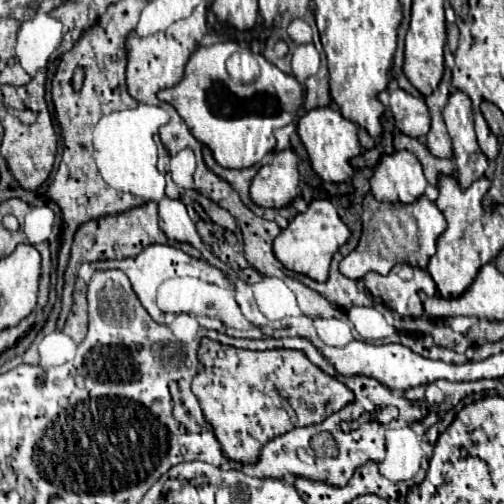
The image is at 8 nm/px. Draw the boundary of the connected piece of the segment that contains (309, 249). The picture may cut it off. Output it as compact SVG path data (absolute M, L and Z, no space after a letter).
M314 199L304 213L298 213L290 225L274 239L274 255L280 259L280 263L294 271L308 275L316 281L328 279L328 269L332 255L338 251L340 245L344 245L350 237L350 229L346 223L338 217L336 207L328 199Z

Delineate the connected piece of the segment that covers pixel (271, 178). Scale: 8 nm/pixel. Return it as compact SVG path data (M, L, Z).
M292 149L276 151L268 165L262 165L252 179L250 197L260 207L286 207L298 195L298 157Z

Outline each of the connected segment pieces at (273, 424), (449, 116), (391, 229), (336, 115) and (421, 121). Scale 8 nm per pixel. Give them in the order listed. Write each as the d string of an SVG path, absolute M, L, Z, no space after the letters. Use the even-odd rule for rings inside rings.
M202 339L198 361L204 369L196 373L192 391L212 423L224 455L242 463L254 463L262 445L270 439L294 427L322 423L354 399L354 393L344 383L320 371L296 349L250 351Z
M454 91L442 111L448 133L452 137L454 161L456 161L456 177L460 187L468 187L472 181L480 179L488 169L488 159L480 151L474 133L472 121L472 103L470 97L462 91Z
M372 195L365 197L360 245L340 261L342 275L350 279L362 279L370 271L386 275L398 263L426 269L430 257L436 252L438 235L446 229L446 220L441 211L425 195L412 204L383 203L376 201ZM412 251L416 253L412 255Z
M316 107L316 111L308 111L298 119L296 127L308 155L314 171L324 179L332 183L348 181L354 175L354 169L350 165L350 159L360 155L360 143L358 143L358 127L344 119L338 109L332 107Z
M386 89L378 99L392 111L396 127L408 137L422 137L430 129L430 115L424 99L412 97L404 89Z

